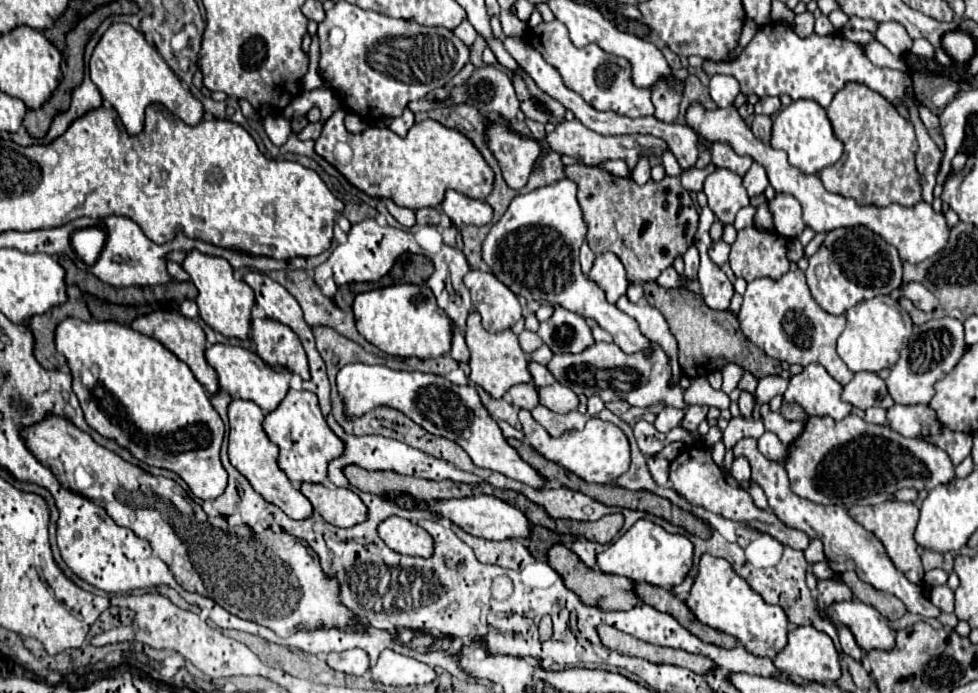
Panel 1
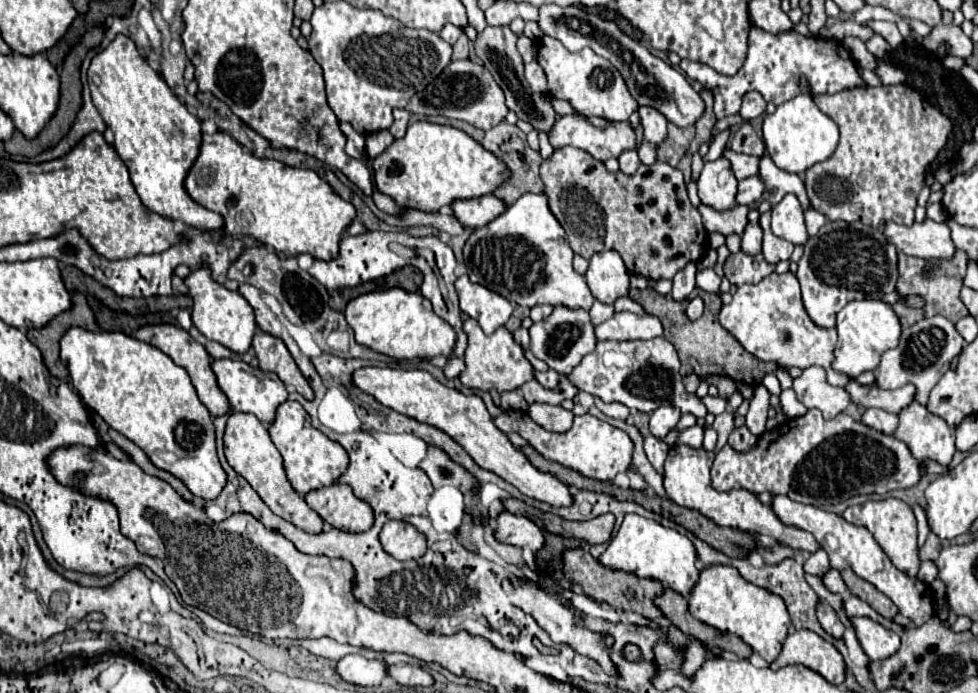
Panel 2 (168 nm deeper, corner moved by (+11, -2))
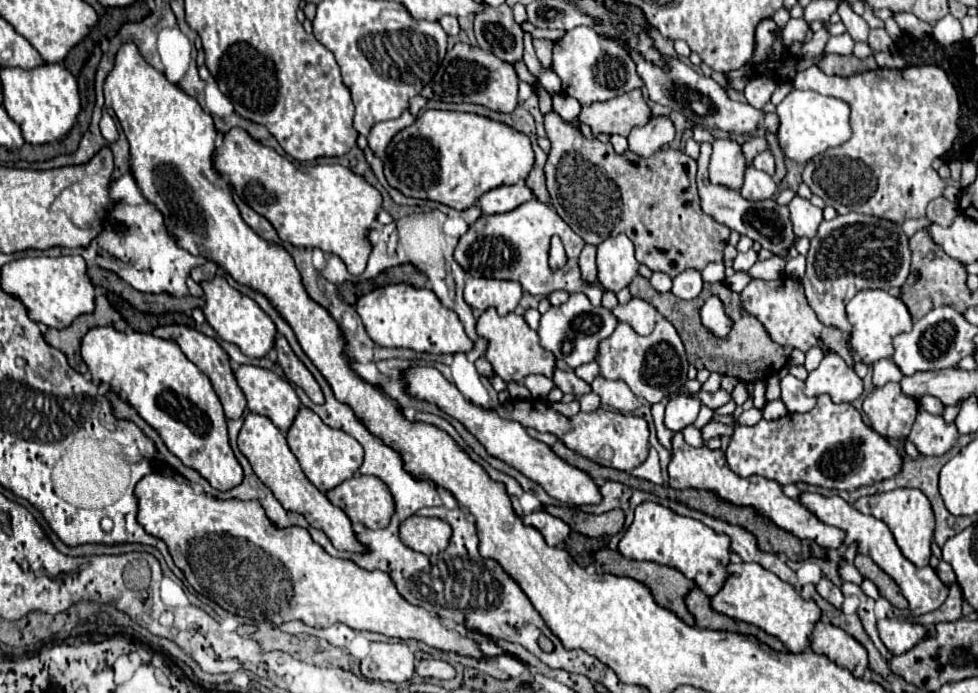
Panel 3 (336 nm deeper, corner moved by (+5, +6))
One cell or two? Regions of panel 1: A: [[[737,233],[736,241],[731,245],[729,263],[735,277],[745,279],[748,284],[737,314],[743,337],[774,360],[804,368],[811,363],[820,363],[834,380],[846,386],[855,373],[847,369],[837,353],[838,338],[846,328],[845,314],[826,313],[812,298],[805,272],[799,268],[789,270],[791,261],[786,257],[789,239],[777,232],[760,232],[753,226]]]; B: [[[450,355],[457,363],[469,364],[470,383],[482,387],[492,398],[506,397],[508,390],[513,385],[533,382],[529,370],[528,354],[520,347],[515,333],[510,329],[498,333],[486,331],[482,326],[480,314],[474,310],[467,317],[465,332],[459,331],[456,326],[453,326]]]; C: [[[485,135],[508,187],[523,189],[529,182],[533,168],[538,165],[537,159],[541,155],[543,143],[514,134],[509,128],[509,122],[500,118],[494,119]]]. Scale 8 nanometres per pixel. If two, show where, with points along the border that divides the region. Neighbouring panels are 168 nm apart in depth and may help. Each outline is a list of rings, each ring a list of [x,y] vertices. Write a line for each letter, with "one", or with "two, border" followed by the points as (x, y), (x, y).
A: two, border (789, 270), (779, 277), (762, 276), (747, 283)
B: two, border (465, 332), (464, 340), (469, 350), (469, 363)
C: one

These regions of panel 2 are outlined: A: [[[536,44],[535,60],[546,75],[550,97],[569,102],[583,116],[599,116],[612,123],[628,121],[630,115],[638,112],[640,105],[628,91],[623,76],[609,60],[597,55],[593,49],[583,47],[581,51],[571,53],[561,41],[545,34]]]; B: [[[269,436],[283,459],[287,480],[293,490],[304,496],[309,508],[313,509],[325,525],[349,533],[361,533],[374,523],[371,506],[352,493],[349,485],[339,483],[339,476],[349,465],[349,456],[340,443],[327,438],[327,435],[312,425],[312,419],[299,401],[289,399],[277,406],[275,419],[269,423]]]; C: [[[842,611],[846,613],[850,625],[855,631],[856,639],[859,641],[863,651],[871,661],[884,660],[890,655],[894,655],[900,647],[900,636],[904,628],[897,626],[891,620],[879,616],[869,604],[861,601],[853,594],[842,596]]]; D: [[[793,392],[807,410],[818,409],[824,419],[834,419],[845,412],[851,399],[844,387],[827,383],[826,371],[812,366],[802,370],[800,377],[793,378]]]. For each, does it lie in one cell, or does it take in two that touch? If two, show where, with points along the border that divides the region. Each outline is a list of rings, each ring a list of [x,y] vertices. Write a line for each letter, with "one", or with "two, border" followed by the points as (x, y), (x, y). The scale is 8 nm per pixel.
A: one
B: two, border (337, 482), (334, 481), (331, 484), (308, 490), (303, 495)
C: two, border (848, 618), (856, 615), (869, 616), (898, 635)
D: one

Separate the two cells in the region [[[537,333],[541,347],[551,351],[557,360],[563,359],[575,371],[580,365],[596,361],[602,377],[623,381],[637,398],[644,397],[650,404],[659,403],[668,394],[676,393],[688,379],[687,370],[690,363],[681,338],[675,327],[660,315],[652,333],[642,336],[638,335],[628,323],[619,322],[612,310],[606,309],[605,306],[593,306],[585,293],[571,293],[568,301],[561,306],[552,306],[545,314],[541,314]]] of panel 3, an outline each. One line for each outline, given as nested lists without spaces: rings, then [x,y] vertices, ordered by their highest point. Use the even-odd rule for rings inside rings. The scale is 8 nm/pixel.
[[[578,292],[571,293],[568,301],[561,306],[552,306],[541,314],[537,333],[543,349],[551,351],[557,360],[563,359],[576,371],[580,365],[596,361],[600,344],[611,337],[619,323],[612,310],[605,306],[593,306],[585,293]]]
[[[658,316],[655,327],[647,336],[638,335],[636,331],[628,323],[620,322],[611,337],[605,339],[600,344],[599,356],[596,363],[600,367],[600,375],[609,380],[621,380],[627,384],[633,394],[639,398],[644,397],[650,404],[659,403],[668,394],[674,394],[687,382],[687,373],[690,363],[681,338],[677,334],[677,330],[667,319]]]

